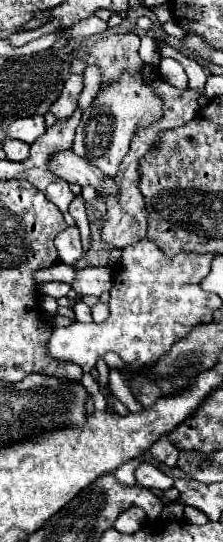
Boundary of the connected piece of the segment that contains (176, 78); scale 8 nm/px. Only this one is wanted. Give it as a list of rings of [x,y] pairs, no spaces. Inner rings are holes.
[[[162,58],[158,68],[160,68],[162,78],[164,78],[168,84],[172,84],[172,86],[176,86],[176,88],[182,88],[182,90],[188,88],[188,76],[186,76],[186,72],[184,72],[184,68],[182,68],[180,62],[176,62],[176,60],[172,60],[172,58]]]

